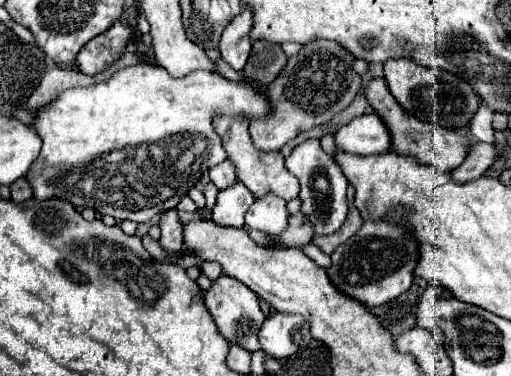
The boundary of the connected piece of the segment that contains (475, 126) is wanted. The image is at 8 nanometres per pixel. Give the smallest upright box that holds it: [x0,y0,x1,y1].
[469,104,493,144]

